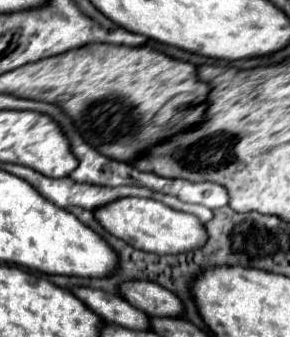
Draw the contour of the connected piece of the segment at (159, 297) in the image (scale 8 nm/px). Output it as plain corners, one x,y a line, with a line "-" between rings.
129,280
119,286
119,294
147,316
179,316
183,312
181,300
163,286
155,286
155,282

